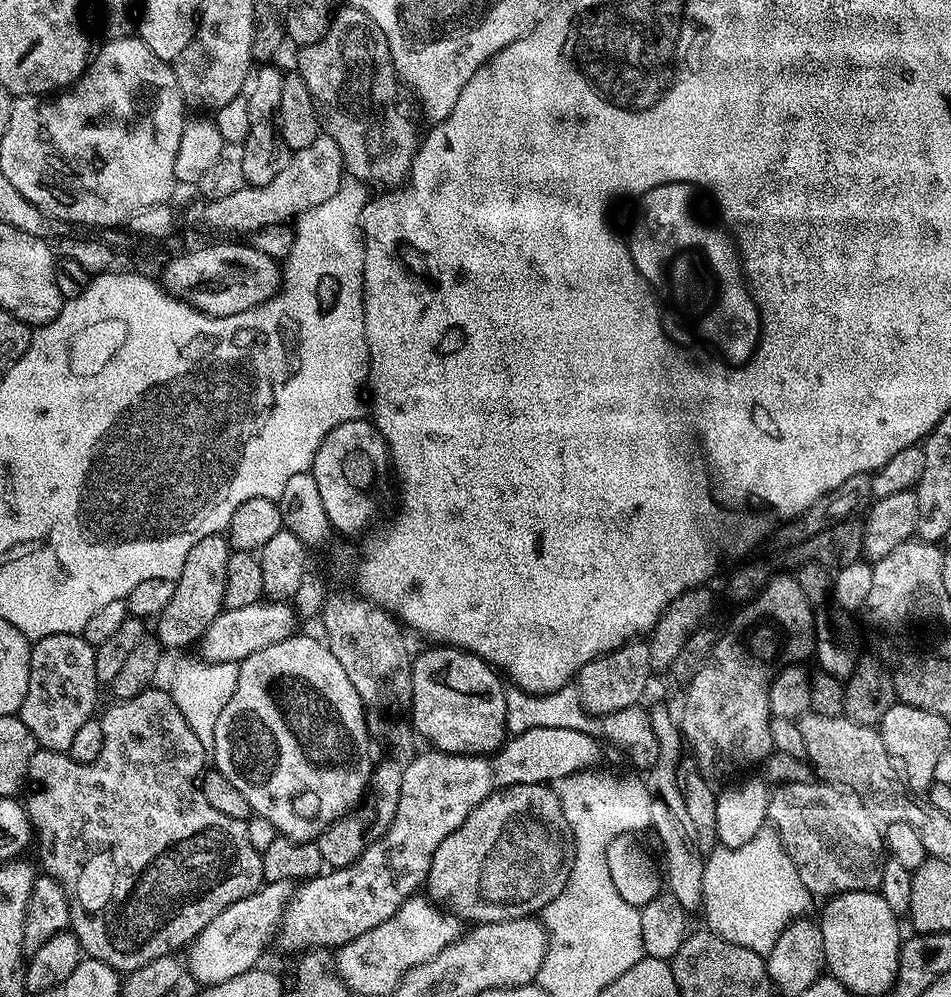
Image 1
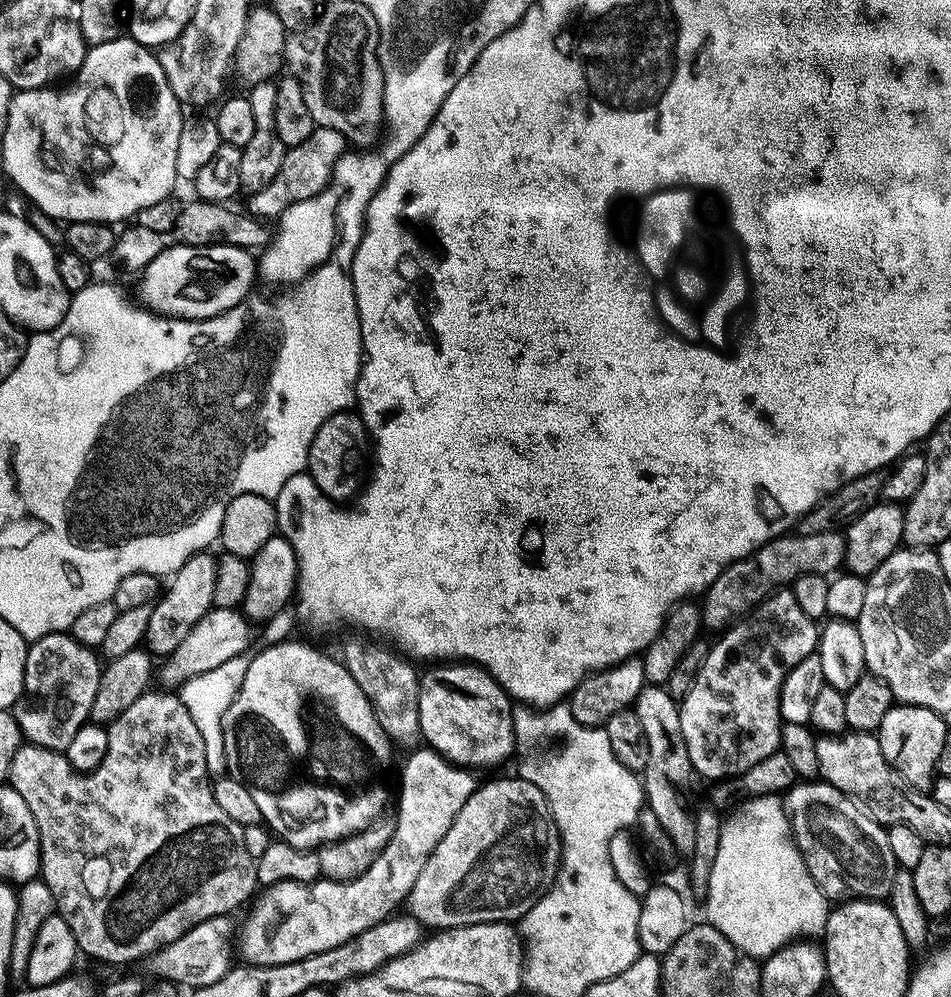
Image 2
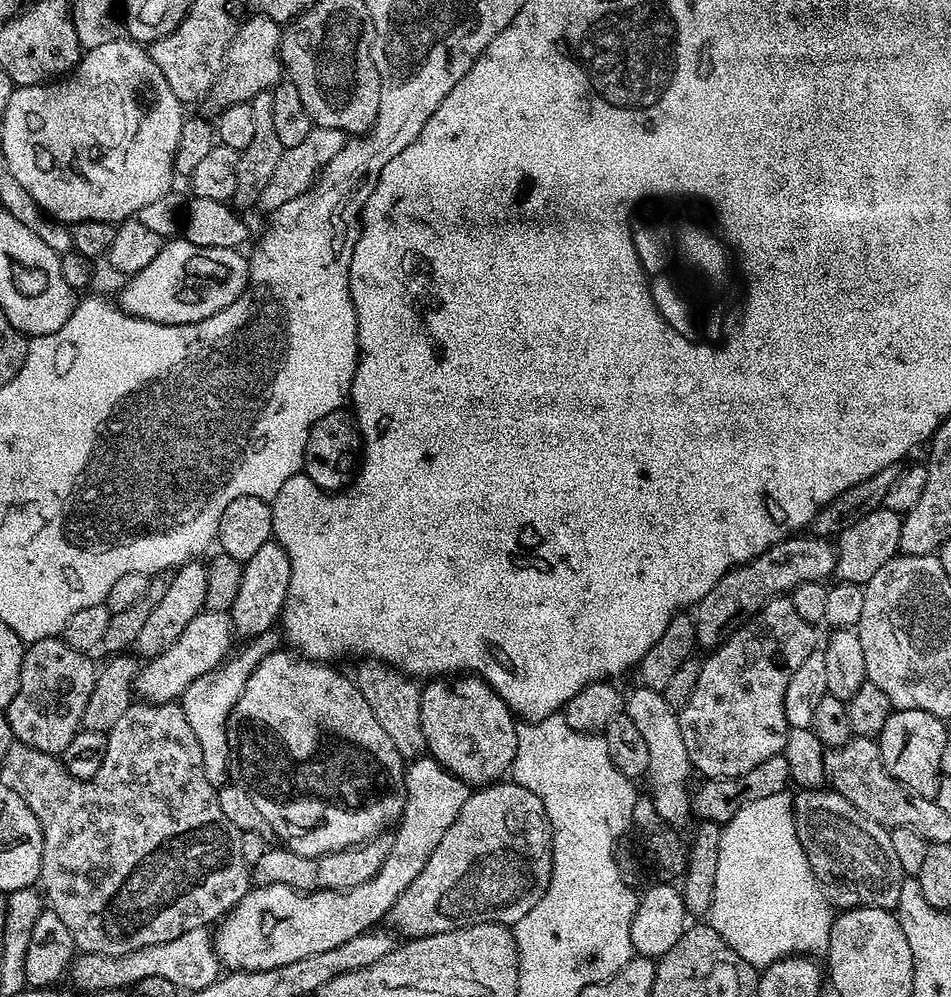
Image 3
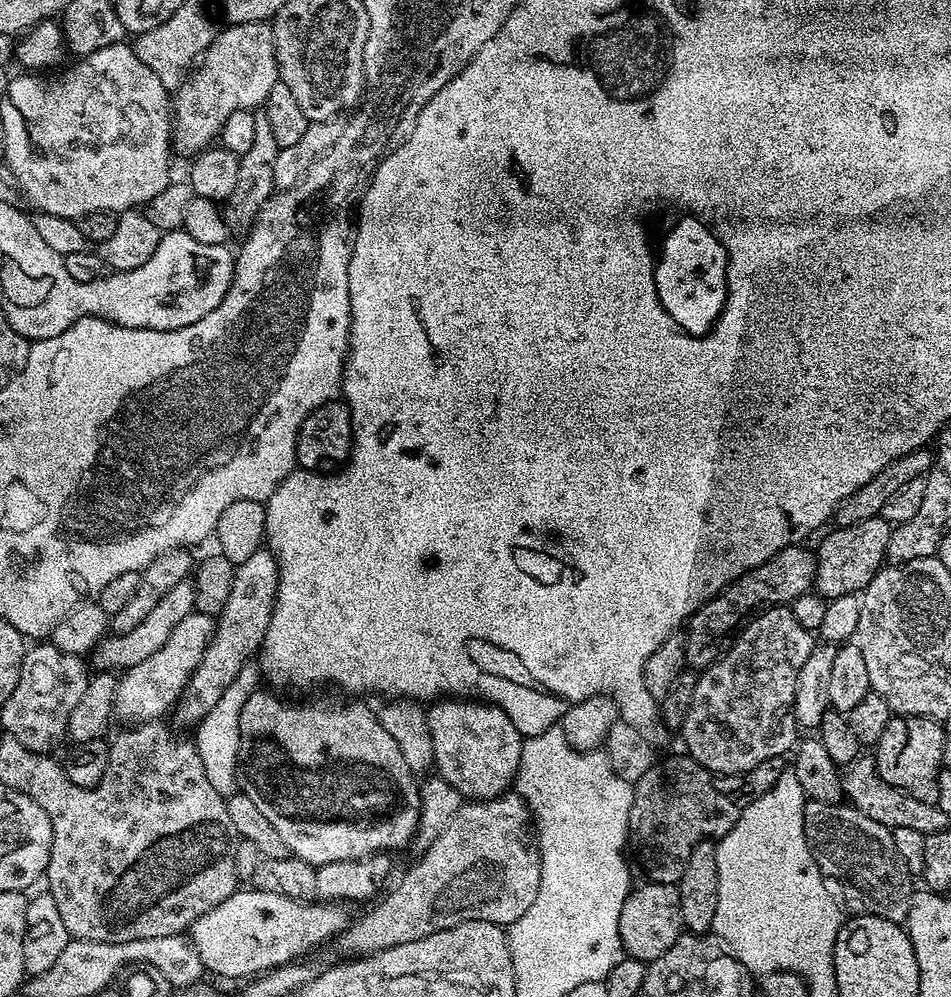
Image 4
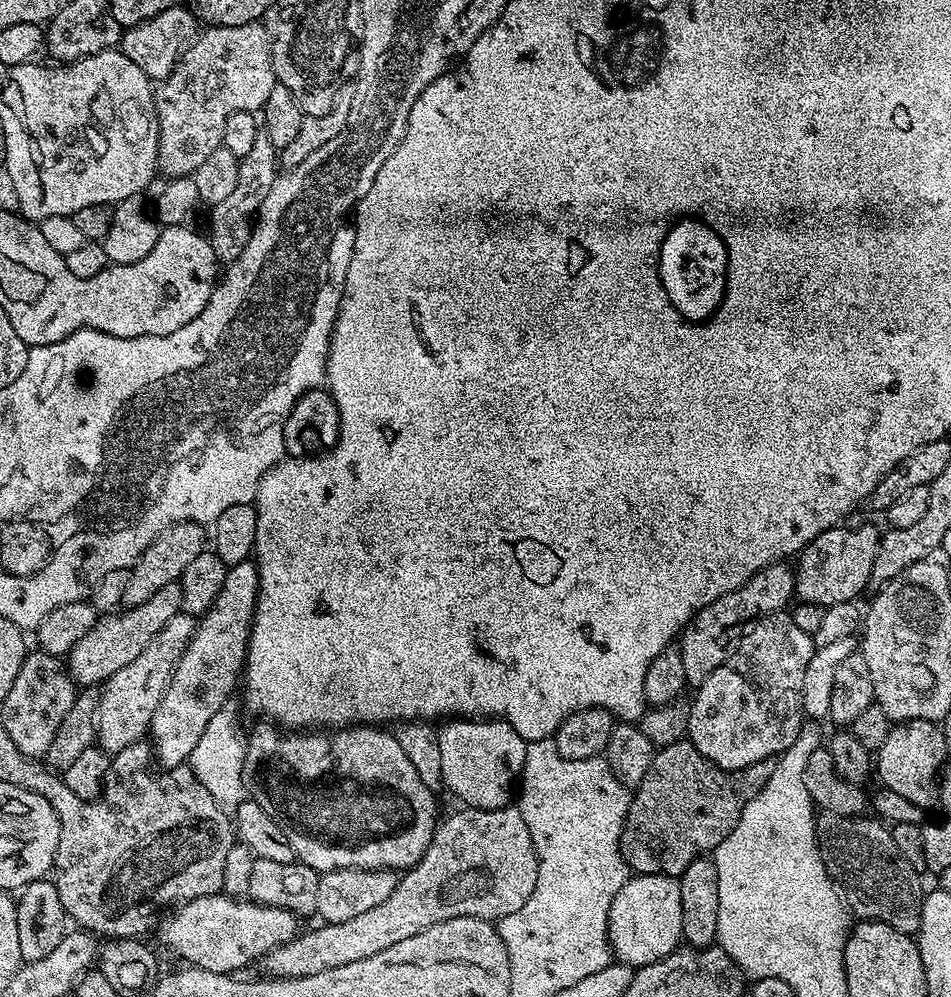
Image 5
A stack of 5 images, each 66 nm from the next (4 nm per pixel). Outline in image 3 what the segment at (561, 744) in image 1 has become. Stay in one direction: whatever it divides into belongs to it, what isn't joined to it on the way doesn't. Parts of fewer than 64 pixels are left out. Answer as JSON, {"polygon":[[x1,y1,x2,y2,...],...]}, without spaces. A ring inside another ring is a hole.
{"polygon":[[425,754,409,763,404,773,404,813,399,824,395,825,390,854,386,854,384,865,374,874,370,882,362,882,362,886,354,886,345,892,329,892,313,890,299,892,290,886,255,886,249,887,247,894,232,907,231,912,219,921,214,928,216,957,225,969,238,972,262,972,274,970,278,966,286,966,286,962,298,962,310,954,322,954,322,950,334,950,334,946,342,946,342,942,350,942,350,938,358,938,369,930,375,929,379,920,387,917,394,902,422,874,426,862,430,862,430,854,442,842,442,834,454,826,454,818,462,810,466,798,470,795,469,785,464,784,454,774,450,774,439,762]]}

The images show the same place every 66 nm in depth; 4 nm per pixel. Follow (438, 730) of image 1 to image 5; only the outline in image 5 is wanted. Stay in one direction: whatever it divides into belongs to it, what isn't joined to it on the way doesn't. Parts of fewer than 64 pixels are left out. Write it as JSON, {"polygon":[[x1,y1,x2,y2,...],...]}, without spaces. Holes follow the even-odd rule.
{"polygon":[[456,718,451,722,445,723,439,729,438,750,442,754,442,778,444,788,452,791,458,799,469,808,481,808,482,810,498,810,499,808,509,807,511,798,518,788,518,781,524,763,526,762,526,750,529,741,514,730,505,720,495,718]]}

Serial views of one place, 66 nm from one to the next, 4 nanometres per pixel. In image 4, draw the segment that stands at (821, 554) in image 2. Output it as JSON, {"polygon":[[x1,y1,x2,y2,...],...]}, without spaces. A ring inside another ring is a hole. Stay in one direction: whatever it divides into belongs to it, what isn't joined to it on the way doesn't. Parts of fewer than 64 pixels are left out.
{"polygon":[[791,544,762,566,730,582,710,602,703,604,687,622,684,637,684,662,689,669,703,670,728,651,728,645,740,635,754,617,771,608,790,606,794,598,809,591,816,581,816,554,811,547]]}

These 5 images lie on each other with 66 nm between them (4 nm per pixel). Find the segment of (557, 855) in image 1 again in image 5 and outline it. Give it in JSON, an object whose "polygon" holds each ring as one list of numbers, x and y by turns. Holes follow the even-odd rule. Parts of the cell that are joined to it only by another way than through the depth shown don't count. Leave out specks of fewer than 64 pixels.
{"polygon":[[509,806,507,808,499,808,498,810,482,810,481,808,461,807,461,812,456,812,453,816,448,816,439,821,436,833,432,836,432,845,426,850,426,854,422,854,422,858,417,864,407,869,397,879,394,886,394,894,390,894,390,898,386,898,386,902,381,902,379,906,373,906,371,910,365,910,363,914,358,914,358,918,349,918,346,922,334,922,333,924,321,923,320,928,312,928,309,932,301,931,290,942,286,942,282,946,278,946,274,950,270,950,262,958,262,965,269,977,281,976,282,978,306,978,306,974,322,974,322,970,334,970,334,966,346,966,346,962,359,962,362,958,370,958,370,954,378,954,382,950,387,950,390,946,394,946,398,942,411,938,413,934,422,934,422,930,428,929,430,926,438,926,438,922,446,922,450,918,482,918,483,920,491,920,499,922,506,914,514,914,514,910,522,910,522,906,526,906,526,898,530,898,530,894,534,894,534,882,538,882,538,858,534,850,534,842,530,838,530,830,526,826,526,818,522,818,519,807]]}

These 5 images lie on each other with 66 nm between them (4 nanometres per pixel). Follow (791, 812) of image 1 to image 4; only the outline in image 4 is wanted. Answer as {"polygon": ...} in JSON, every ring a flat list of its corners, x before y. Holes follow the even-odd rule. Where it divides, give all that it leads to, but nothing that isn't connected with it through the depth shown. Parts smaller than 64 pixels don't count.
{"polygon":[[808,800,804,805,804,833,818,870,834,885,839,903,847,911,849,908,852,916,877,916,899,925,907,921,914,877,906,870,902,854,894,850,890,829,847,803]]}

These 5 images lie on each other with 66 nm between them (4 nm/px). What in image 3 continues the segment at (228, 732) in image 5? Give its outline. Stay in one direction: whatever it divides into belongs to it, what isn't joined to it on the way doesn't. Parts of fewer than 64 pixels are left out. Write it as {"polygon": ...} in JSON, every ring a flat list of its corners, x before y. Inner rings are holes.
{"polygon":[[271,628,251,637,245,644,247,645,240,652,238,650,231,655,209,678,204,677,191,683,180,699,181,708,186,714,187,722,190,723,190,730,194,731,194,736,198,738,202,749,206,778,217,788,228,778,229,742,225,734,228,714,242,696,250,674,261,664,262,659,281,647,282,636,277,629]]}

